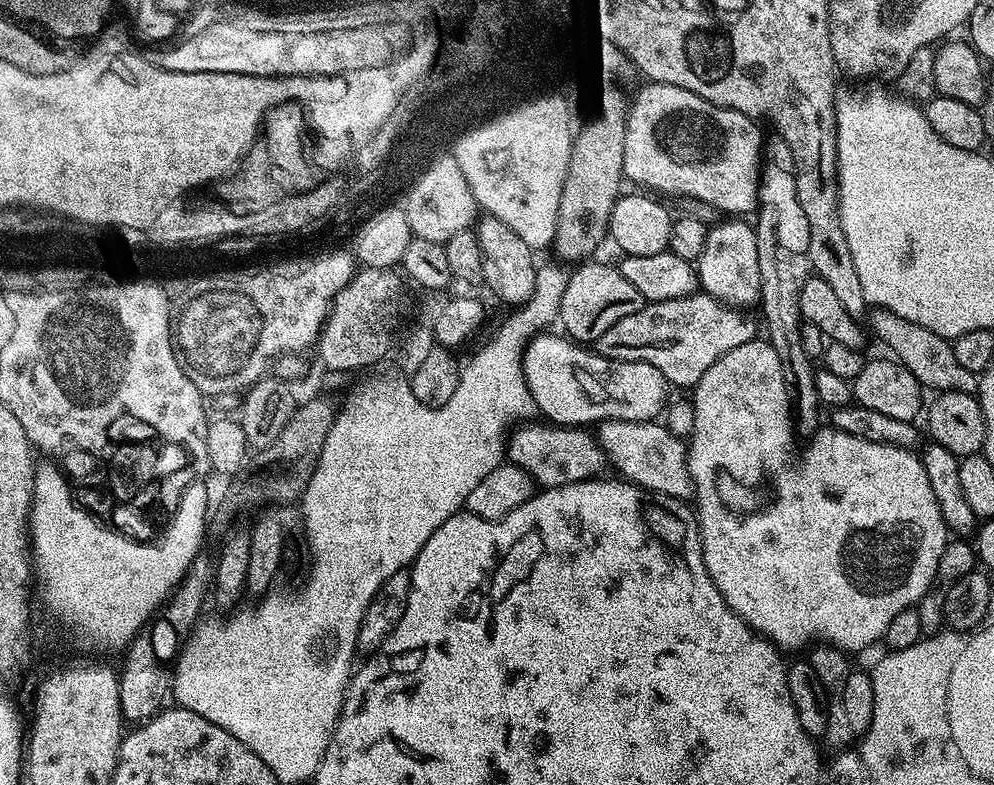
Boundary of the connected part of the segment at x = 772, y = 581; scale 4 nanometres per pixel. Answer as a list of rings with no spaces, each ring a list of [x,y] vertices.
[[[764,338],[734,346],[734,350],[722,354],[722,358],[718,358],[718,362],[714,362],[714,366],[710,366],[710,370],[706,370],[706,374],[702,374],[702,378],[695,384],[690,401],[694,409],[694,427],[686,445],[689,476],[697,504],[694,512],[700,526],[706,570],[714,586],[718,586],[718,594],[722,594],[726,606],[730,606],[734,614],[738,614],[738,618],[745,620],[751,628],[771,640],[781,650],[807,649],[813,642],[823,642],[831,644],[833,648],[843,648],[849,654],[857,654],[856,652],[870,647],[871,644],[879,645],[894,614],[902,614],[902,610],[915,608],[926,590],[936,581],[938,558],[942,558],[942,550],[950,539],[949,530],[938,510],[938,502],[934,502],[934,490],[930,490],[930,478],[926,478],[926,470],[919,455],[910,448],[866,442],[845,432],[836,432],[836,440],[809,439],[808,449],[801,456],[796,456],[796,444],[792,441],[794,404],[790,399],[788,384],[784,380],[782,362],[778,362],[774,346]]]

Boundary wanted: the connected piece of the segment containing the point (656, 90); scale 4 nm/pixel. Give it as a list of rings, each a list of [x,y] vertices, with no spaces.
[[[655,82],[647,86],[648,90],[630,104],[624,151],[625,177],[641,184],[644,187],[641,189],[685,196],[688,200],[710,205],[720,214],[755,213],[760,198],[762,153],[766,147],[765,137],[760,137],[760,128],[756,125],[759,123],[753,117],[718,106],[682,86]]]

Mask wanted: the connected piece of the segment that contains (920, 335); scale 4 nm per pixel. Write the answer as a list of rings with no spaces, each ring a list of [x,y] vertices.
[[[876,310],[871,313],[872,330],[877,338],[889,348],[891,355],[918,378],[921,389],[933,388],[933,393],[942,392],[971,392],[975,393],[978,388],[977,373],[965,370],[954,359],[954,350],[951,343],[943,336],[934,334],[934,330],[926,330],[906,318],[898,318],[893,312]]]

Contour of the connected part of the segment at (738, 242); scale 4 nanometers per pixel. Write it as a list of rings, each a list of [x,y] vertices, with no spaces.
[[[724,218],[713,223],[706,234],[706,246],[699,260],[695,261],[700,288],[715,300],[741,310],[747,309],[747,304],[755,305],[760,298],[756,230],[744,220],[747,219]]]

